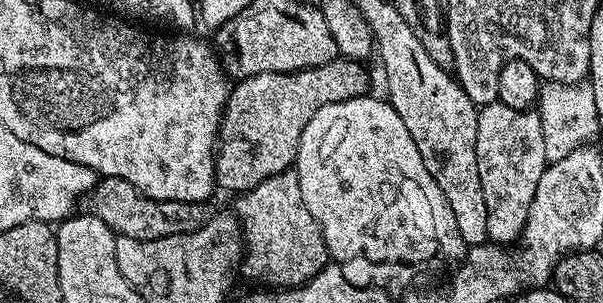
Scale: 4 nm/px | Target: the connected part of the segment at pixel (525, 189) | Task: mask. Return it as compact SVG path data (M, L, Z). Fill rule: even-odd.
M499 101L481 106L477 112L475 160L479 164L479 184L483 184L483 200L487 200L488 241L493 244L516 243L527 224L527 212L531 212L531 200L535 200L539 176L543 176L547 165L540 113L532 109L509 108L507 104Z

